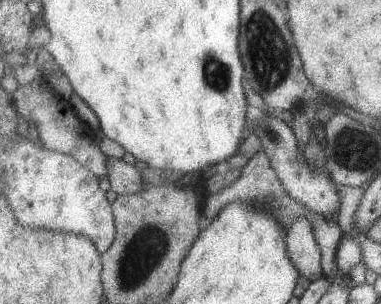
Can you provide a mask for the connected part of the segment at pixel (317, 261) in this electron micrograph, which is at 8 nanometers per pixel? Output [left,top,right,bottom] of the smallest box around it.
[288,212,325,282]

